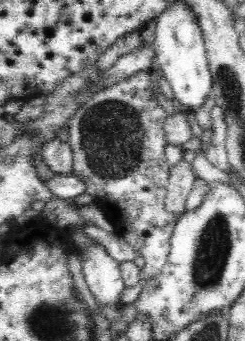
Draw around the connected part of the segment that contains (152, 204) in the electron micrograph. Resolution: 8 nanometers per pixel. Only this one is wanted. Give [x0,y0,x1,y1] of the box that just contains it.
[66,71,181,304]

